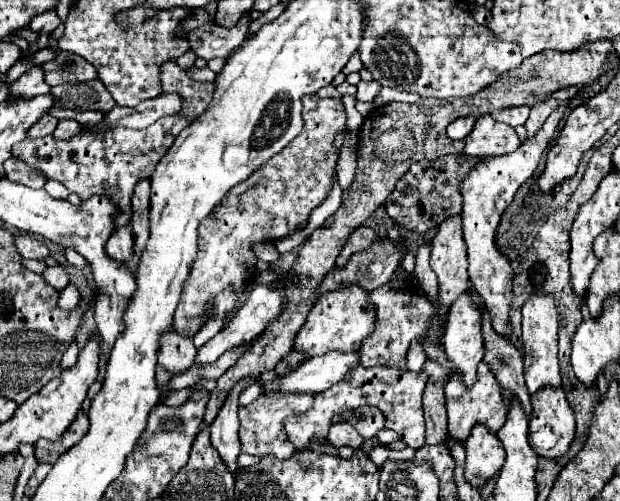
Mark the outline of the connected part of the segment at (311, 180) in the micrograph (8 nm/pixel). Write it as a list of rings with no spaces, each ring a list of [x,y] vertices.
[[[317,94],[303,96],[303,132],[279,154],[275,154],[267,164],[263,164],[259,170],[253,172],[247,180],[239,182],[223,200],[219,202],[219,208],[199,224],[199,250],[195,264],[191,264],[191,276],[187,278],[187,288],[183,288],[183,296],[179,298],[179,308],[175,310],[173,328],[177,334],[193,338],[201,330],[201,314],[207,310],[207,298],[213,294],[219,294],[223,288],[233,286],[235,290],[243,290],[255,274],[255,262],[257,256],[253,254],[255,242],[271,242],[283,236],[293,234],[297,228],[305,228],[309,222],[309,214],[315,206],[319,206],[325,196],[329,194],[333,182],[335,182],[335,166],[337,166],[337,148],[335,148],[335,134],[345,130],[347,114],[345,106],[337,98],[319,98]]]

